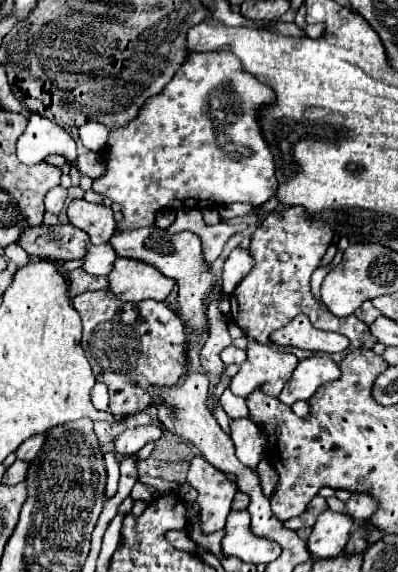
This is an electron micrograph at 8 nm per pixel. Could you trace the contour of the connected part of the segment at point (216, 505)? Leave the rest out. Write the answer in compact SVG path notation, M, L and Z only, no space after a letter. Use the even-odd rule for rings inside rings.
M196 455L190 461L186 483L198 491L196 503L200 505L202 531L214 533L224 527L230 513L230 503L238 491L236 481L228 479L226 473L206 463L202 455Z

